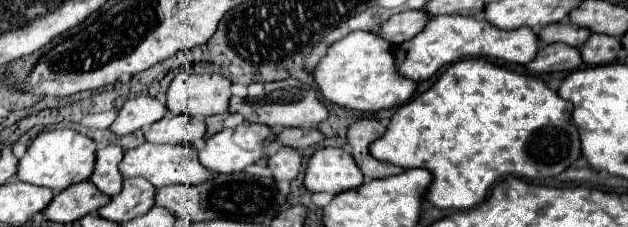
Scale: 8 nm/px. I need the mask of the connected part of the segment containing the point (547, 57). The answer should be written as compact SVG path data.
M547 44L541 46L533 62L527 64L531 74L551 74L551 72L571 72L583 66L579 48L569 48L567 44Z

